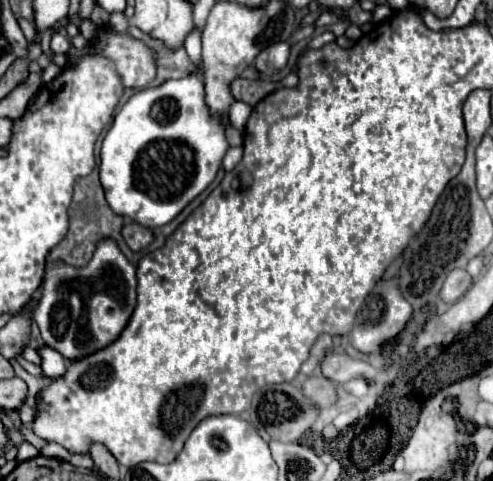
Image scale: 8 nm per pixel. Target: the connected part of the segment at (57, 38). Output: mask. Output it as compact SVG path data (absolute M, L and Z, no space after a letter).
M54 32L52 38L50 38L50 48L52 48L54 54L68 54L72 44L70 44L70 40L66 36L62 36L60 32Z

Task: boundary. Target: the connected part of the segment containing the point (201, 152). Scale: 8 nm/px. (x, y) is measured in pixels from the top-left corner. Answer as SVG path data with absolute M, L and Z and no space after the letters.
M190 74L180 80L166 80L156 88L144 88L136 92L116 114L112 128L108 130L100 152L100 182L106 192L110 208L128 216L148 228L168 224L182 212L214 178L220 162L228 150L222 124L212 120L208 106L204 104L202 80Z

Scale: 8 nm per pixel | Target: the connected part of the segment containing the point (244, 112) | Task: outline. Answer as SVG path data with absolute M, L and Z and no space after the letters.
M234 102L232 108L230 108L230 122L232 122L232 126L238 128L238 130L244 130L250 112L252 112L252 106L248 106L244 102Z

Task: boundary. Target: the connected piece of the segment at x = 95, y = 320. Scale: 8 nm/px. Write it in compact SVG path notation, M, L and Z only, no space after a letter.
M114 240L100 242L86 268L74 268L62 262L48 264L44 292L34 310L44 344L58 350L68 362L104 350L128 326L136 308L136 286L136 268L124 258Z

